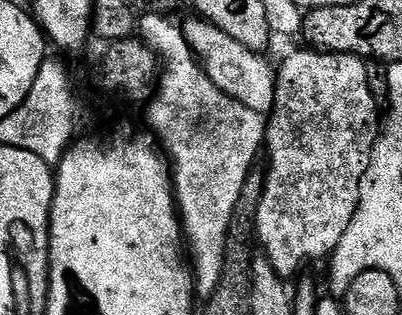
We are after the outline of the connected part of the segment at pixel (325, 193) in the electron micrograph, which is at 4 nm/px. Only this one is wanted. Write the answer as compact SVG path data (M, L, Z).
M305 51L292 53L283 62L282 68L280 64L276 72L274 108L268 114L266 139L264 141L265 155L270 155L270 168L268 167L266 172L266 188L262 192L258 213L254 219L257 243L260 248L260 243L262 243L263 249L261 248L261 251L283 278L290 278L290 276L296 275L305 264L310 264L313 260L323 259L322 261L325 261L327 257L334 253L340 238L344 238L344 230L348 230L348 226L356 214L356 206L360 202L360 182L368 170L370 156L374 153L374 144L378 141L380 135L380 116L378 120L380 105L373 98L372 92L368 88L368 77L365 74L366 61L357 56L345 56L342 52Z

